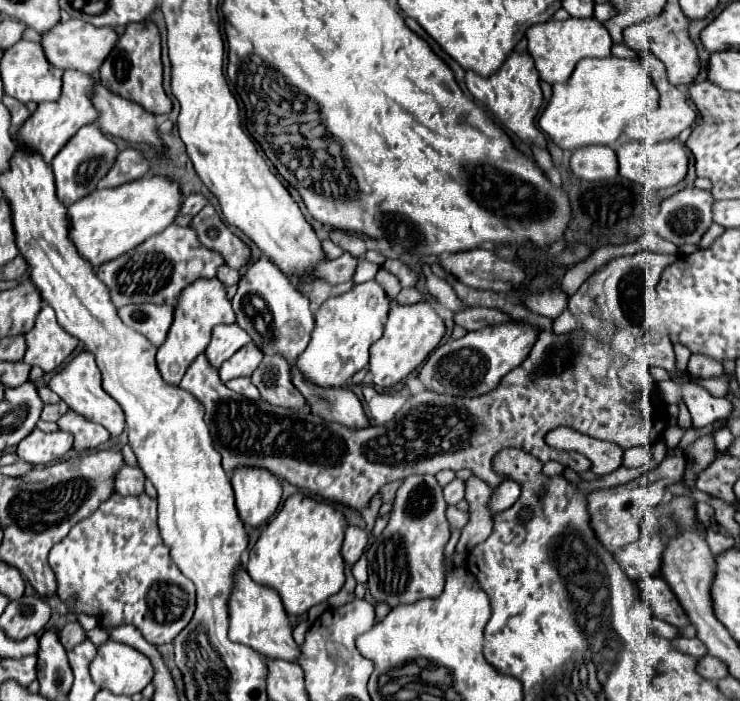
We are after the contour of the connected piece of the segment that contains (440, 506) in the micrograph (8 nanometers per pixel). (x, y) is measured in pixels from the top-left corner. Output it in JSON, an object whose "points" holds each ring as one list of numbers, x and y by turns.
{"points":[[411,475,403,481,395,497,389,525,367,553,367,587,377,603,387,603,393,609,443,593,449,571,445,545,451,537,445,511,447,501,443,499,443,487,433,475]]}

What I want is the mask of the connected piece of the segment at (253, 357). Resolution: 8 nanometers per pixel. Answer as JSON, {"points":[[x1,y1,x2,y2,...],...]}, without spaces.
{"points":[[253,343,241,347,229,361,225,361,221,365,221,369,219,369,221,381,227,383,235,377,251,377,251,373,261,363,261,357,263,357,263,353]]}

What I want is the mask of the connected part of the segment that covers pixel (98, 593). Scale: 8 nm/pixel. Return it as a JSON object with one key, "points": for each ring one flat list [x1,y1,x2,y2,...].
{"points":[[147,493,133,497,111,495,91,517,79,521,63,541,53,545,49,565,57,575,61,601,77,595,77,609,95,617,103,627,135,625,153,645,171,643,195,613,195,585,169,557,169,549,163,545,157,529,157,499]]}

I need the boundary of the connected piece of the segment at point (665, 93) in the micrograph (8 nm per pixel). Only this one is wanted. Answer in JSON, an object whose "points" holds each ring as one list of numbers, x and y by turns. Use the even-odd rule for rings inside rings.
{"points":[[661,63,661,69,649,69,649,71,651,71,651,75,653,75,653,81,655,81,657,91,661,93,659,109,657,109,657,111,649,111,649,113,645,113,645,115,641,115,641,117,629,121,629,123,625,125,621,135,626,136,628,139,634,139,628,141,641,141,641,143,645,143,645,145,651,147,651,145,655,145,655,143,663,143,665,139,675,139,683,129,691,127,691,125,697,121,699,113,697,113,697,109,695,109,693,105,689,105,689,99,685,97,685,93,683,93,679,87,667,83,663,63]]}

